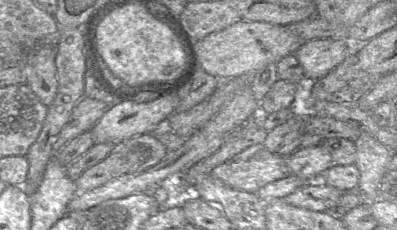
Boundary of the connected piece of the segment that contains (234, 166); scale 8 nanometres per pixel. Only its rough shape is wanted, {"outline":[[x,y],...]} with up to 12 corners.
{"outline":[[255,144],[211,175],[255,193],[295,176],[285,157]]}

